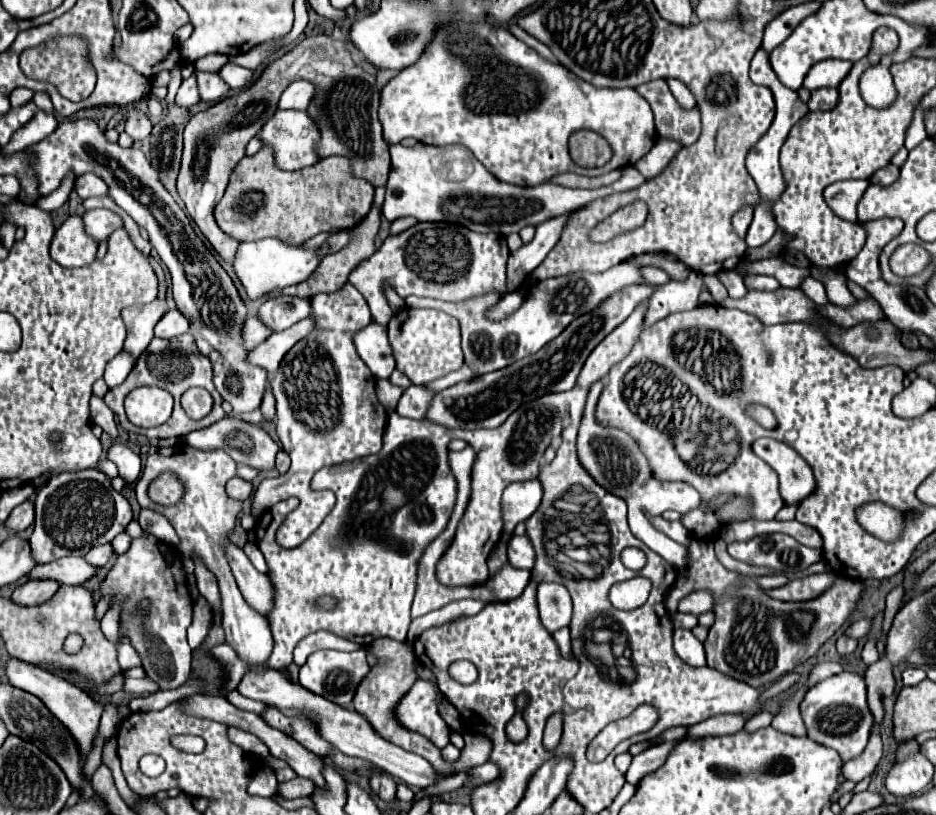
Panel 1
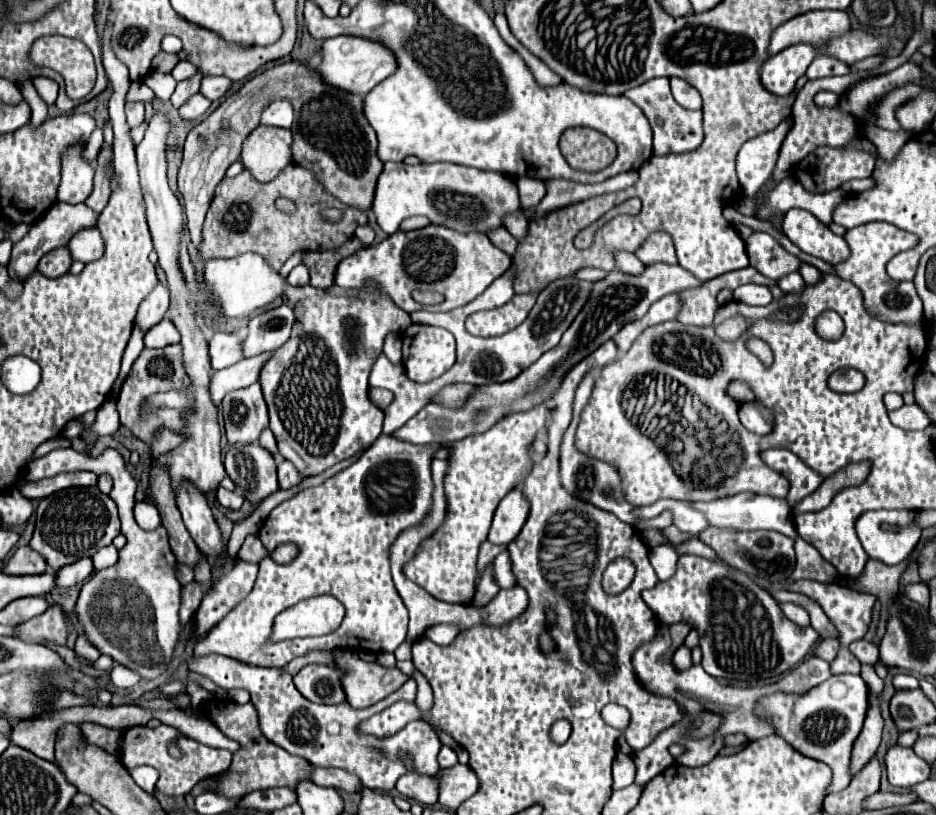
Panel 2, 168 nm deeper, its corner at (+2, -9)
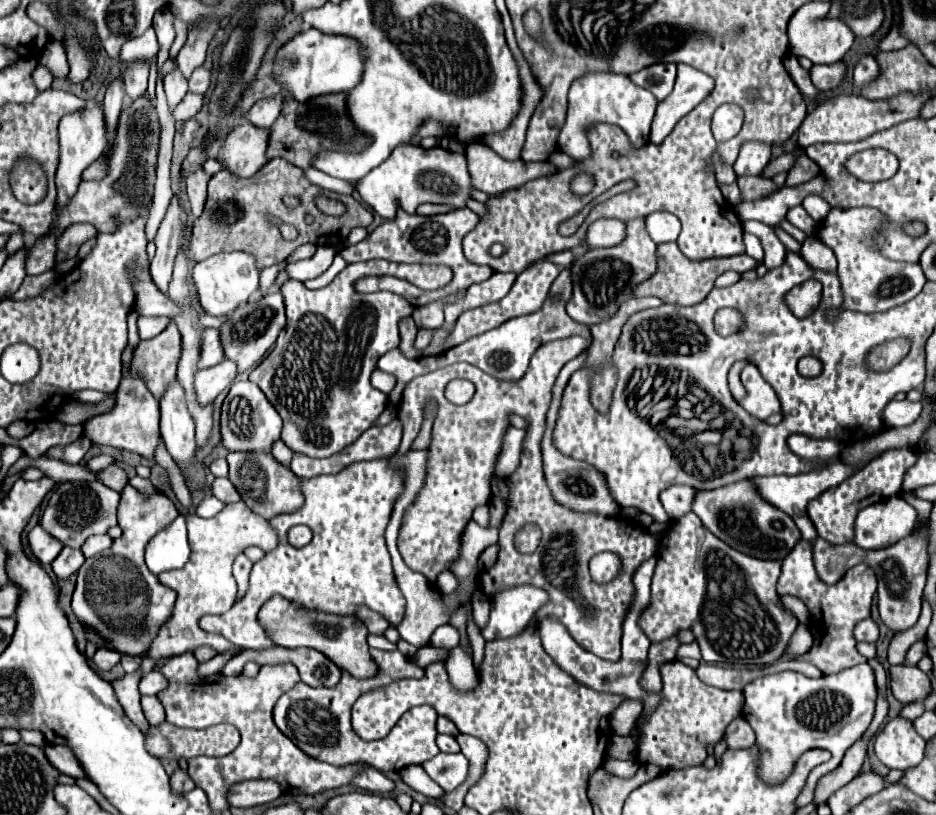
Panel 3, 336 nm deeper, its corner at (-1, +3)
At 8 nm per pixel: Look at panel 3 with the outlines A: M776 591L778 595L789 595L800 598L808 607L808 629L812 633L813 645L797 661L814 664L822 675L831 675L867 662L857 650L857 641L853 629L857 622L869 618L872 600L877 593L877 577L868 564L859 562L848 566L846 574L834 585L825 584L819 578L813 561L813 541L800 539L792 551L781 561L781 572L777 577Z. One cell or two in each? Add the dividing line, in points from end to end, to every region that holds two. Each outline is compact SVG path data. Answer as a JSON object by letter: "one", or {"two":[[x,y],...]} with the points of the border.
{"A":"one"}

